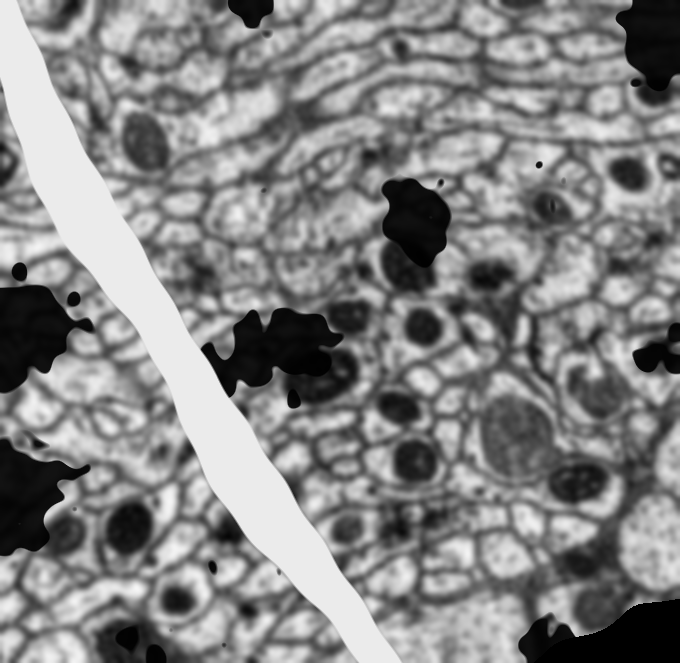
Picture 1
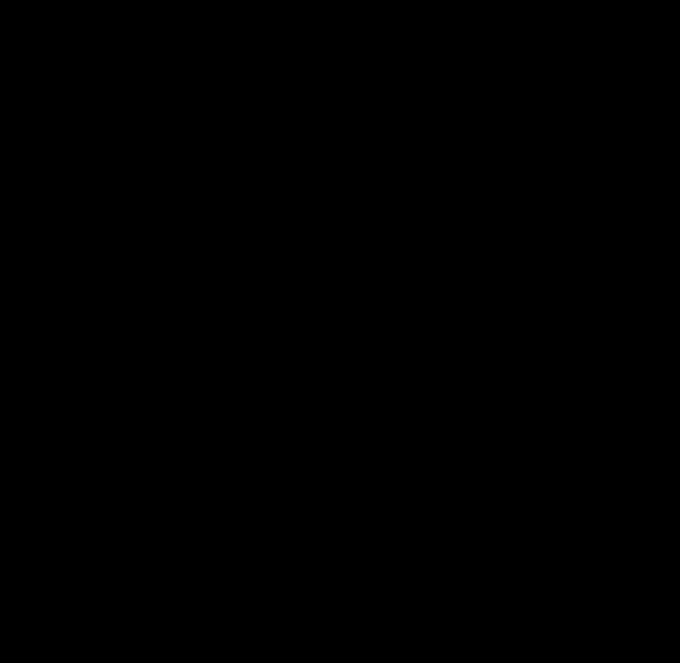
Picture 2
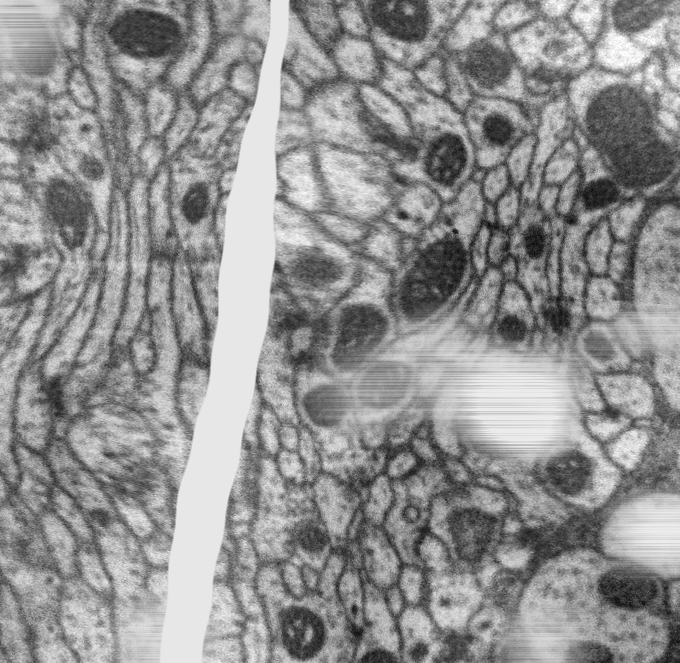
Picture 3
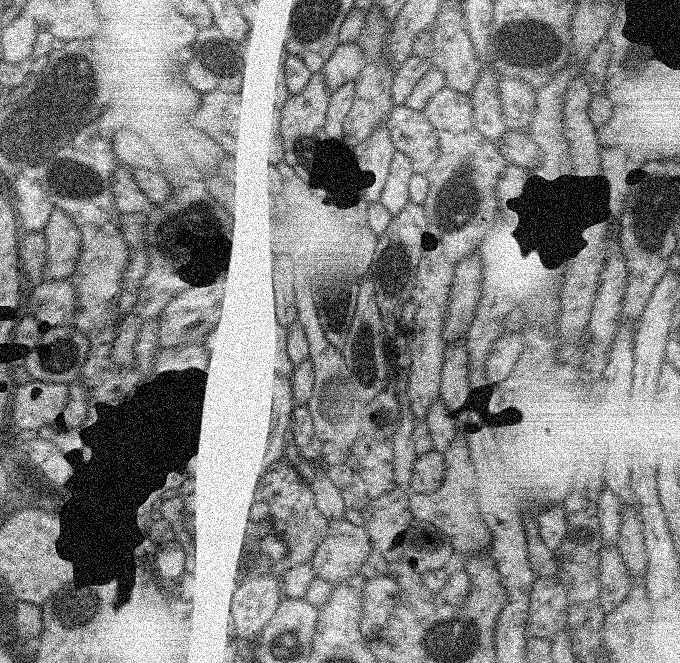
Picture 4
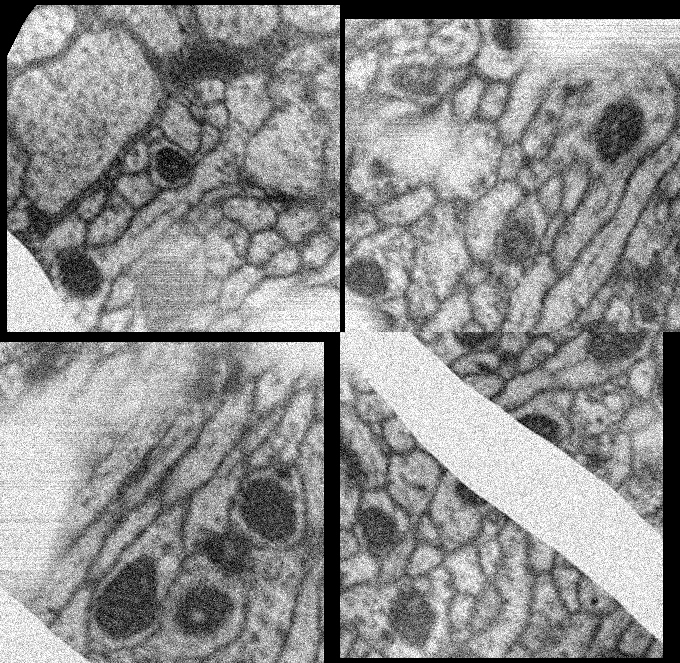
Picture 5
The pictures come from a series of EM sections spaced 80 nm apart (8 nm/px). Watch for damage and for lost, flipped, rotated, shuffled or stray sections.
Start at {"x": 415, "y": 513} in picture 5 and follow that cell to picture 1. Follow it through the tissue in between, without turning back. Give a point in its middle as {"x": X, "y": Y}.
{"x": 131, "y": 527}

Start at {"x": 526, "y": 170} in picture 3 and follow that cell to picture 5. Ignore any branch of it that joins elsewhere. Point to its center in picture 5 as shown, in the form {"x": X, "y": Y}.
{"x": 398, "y": 435}

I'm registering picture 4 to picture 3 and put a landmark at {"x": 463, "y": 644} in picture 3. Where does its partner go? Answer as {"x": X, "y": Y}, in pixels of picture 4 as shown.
{"x": 238, "y": 645}

